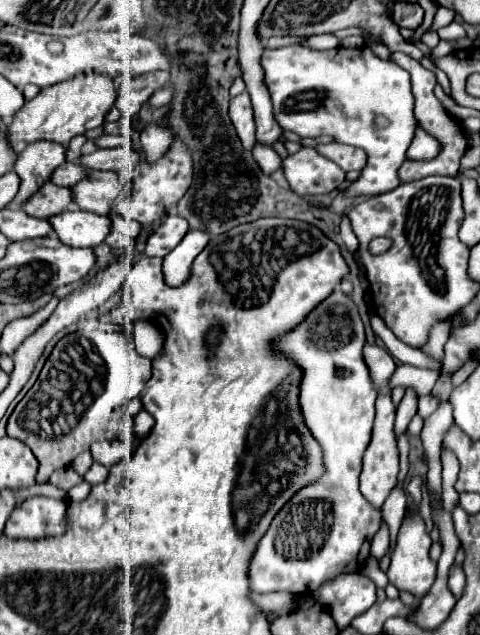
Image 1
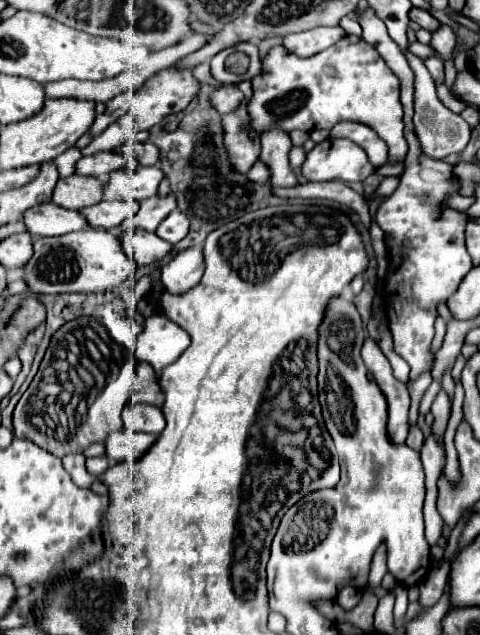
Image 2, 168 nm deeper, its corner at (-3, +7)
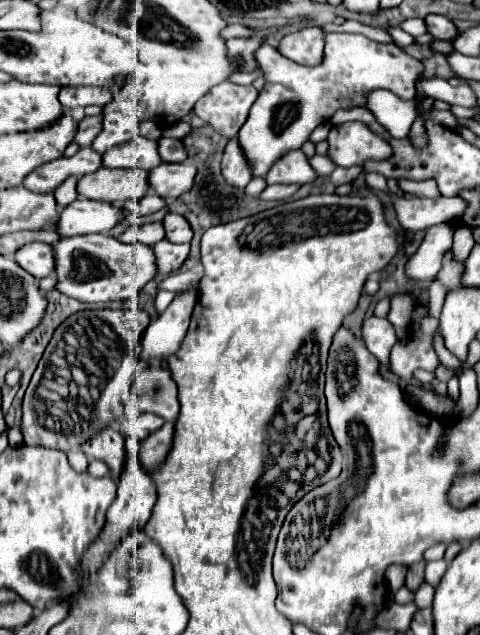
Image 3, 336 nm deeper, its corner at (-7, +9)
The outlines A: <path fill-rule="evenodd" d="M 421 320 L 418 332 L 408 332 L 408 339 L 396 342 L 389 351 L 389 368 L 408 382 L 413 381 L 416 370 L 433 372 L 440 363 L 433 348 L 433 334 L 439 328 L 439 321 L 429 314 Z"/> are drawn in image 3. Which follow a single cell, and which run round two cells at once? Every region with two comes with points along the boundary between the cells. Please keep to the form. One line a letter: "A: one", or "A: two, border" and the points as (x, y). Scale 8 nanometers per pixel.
A: one

